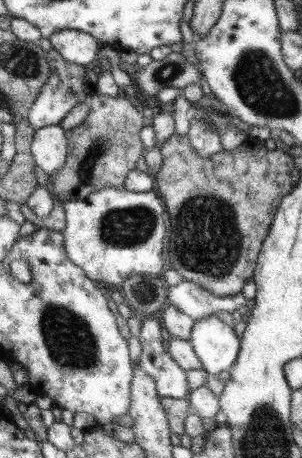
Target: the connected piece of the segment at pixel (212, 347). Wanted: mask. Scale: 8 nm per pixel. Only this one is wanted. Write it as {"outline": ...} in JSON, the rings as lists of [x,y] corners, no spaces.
{"outline":[[[215,315],[195,321],[190,343],[209,375],[230,372],[241,349],[234,329],[224,325]]]}

